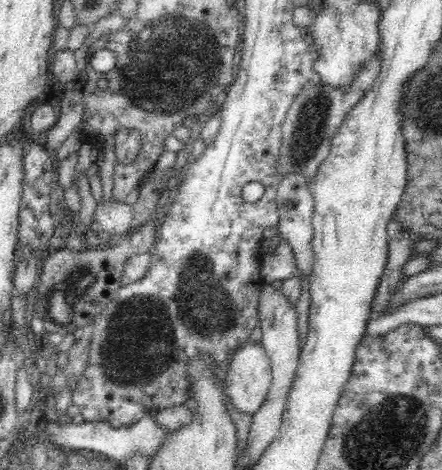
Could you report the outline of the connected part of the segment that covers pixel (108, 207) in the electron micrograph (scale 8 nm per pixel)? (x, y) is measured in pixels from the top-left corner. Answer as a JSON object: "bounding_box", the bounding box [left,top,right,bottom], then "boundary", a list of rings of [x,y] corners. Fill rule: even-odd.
{"bounding_box":[95,200,133,233],"boundary":[[[105,200],[97,203],[95,220],[101,228],[101,233],[128,233],[133,226],[133,206],[124,202]]]}

